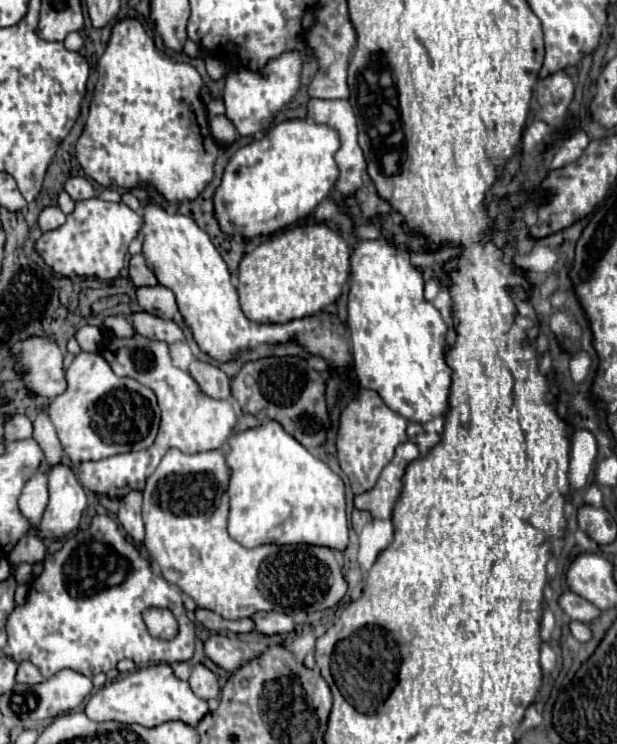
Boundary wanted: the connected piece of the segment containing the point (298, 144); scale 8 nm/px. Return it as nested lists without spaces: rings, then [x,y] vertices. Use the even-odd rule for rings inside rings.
[[[309,118],[287,120],[273,126],[265,134],[265,140],[267,142],[251,142],[233,154],[233,158],[225,166],[221,184],[213,194],[215,218],[219,222],[219,228],[229,236],[233,234],[241,234],[243,238],[267,236],[281,228],[297,224],[299,220],[307,218],[323,198],[329,196],[329,192],[337,182],[339,170],[333,156],[339,150],[339,136],[333,128],[317,124]]]

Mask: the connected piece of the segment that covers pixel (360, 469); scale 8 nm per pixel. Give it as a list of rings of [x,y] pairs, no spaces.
[[[361,390],[359,398],[351,400],[349,406],[341,412],[339,420],[339,438],[337,454],[341,470],[347,474],[355,494],[367,492],[377,482],[381,470],[391,462],[395,448],[401,442],[407,442],[407,420],[397,412],[389,410],[385,402],[373,390]]]

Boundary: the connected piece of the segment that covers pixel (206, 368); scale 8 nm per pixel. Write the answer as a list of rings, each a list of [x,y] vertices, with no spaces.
[[[193,360],[189,364],[189,374],[195,378],[195,382],[201,386],[201,390],[211,398],[229,398],[231,386],[229,376],[219,370],[217,366],[201,360]]]

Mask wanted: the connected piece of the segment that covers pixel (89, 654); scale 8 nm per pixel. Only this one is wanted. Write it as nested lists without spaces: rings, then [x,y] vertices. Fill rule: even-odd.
[[[107,514],[93,516],[89,530],[69,536],[57,552],[49,554],[43,560],[43,572],[29,584],[29,588],[31,590],[27,594],[25,604],[17,606],[7,618],[9,642],[3,654],[15,662],[33,662],[43,678],[49,678],[63,668],[71,668],[75,672],[85,674],[87,678],[93,678],[99,672],[109,672],[123,658],[133,660],[137,666],[147,666],[151,664],[151,656],[153,664],[173,664],[189,660],[193,656],[195,624],[187,618],[181,590],[173,584],[169,586],[161,576],[153,574],[149,562],[135,550],[131,542],[125,540],[125,536],[119,532],[117,522]],[[149,606],[169,608],[179,620],[179,636],[169,642],[151,638],[141,618],[141,612]]]

